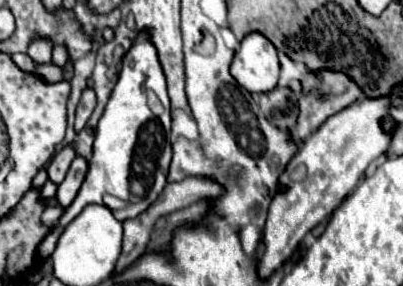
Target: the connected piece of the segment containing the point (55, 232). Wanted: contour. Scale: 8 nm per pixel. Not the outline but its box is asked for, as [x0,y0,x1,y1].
[37,31,171,263]

